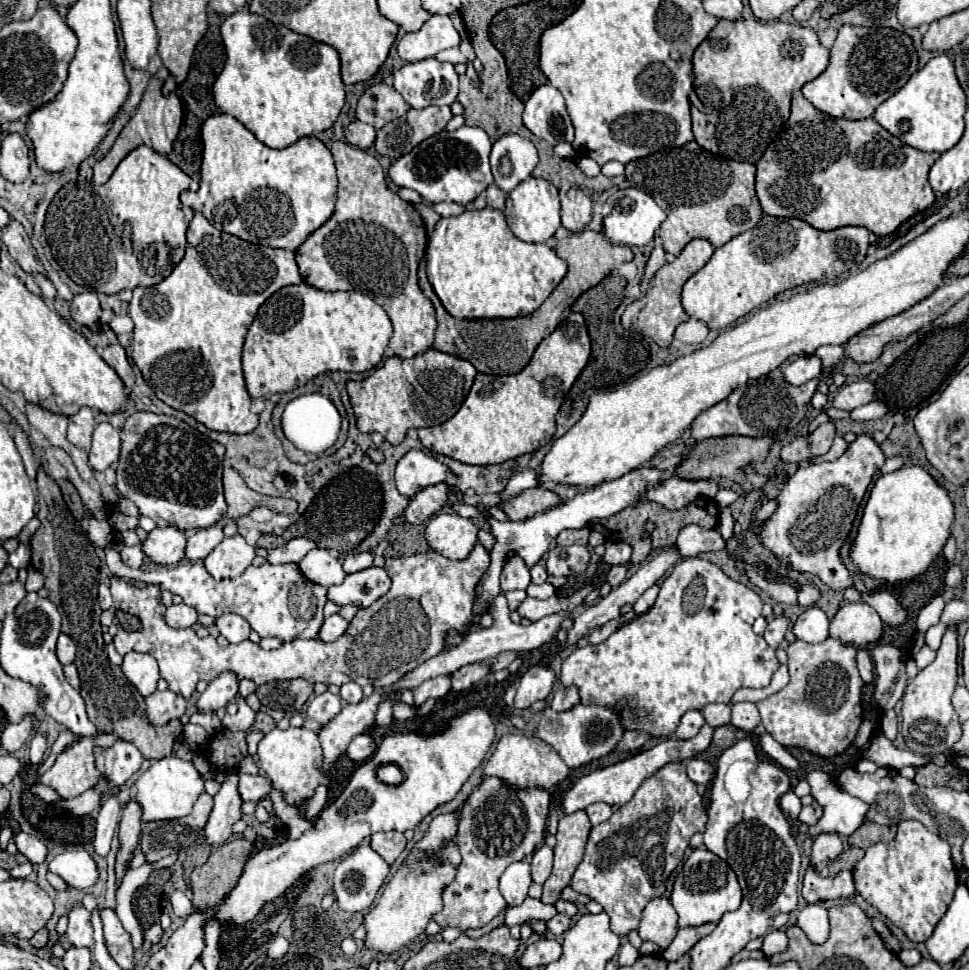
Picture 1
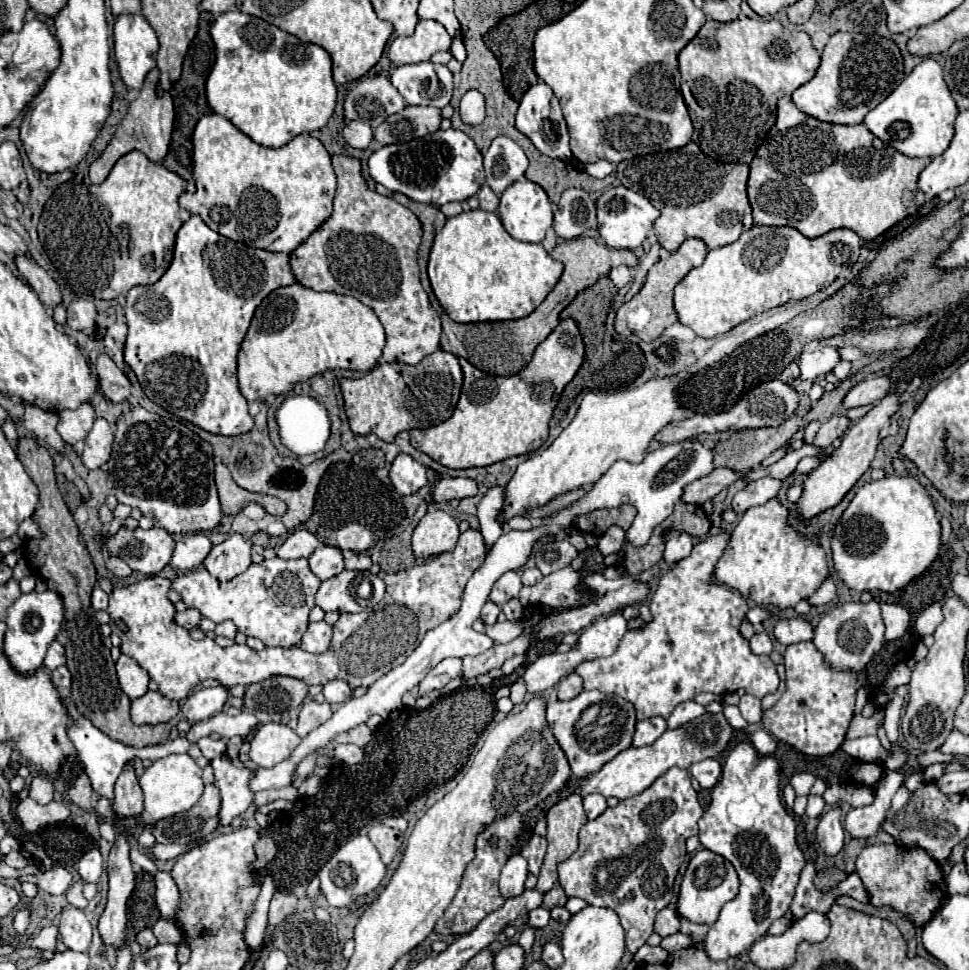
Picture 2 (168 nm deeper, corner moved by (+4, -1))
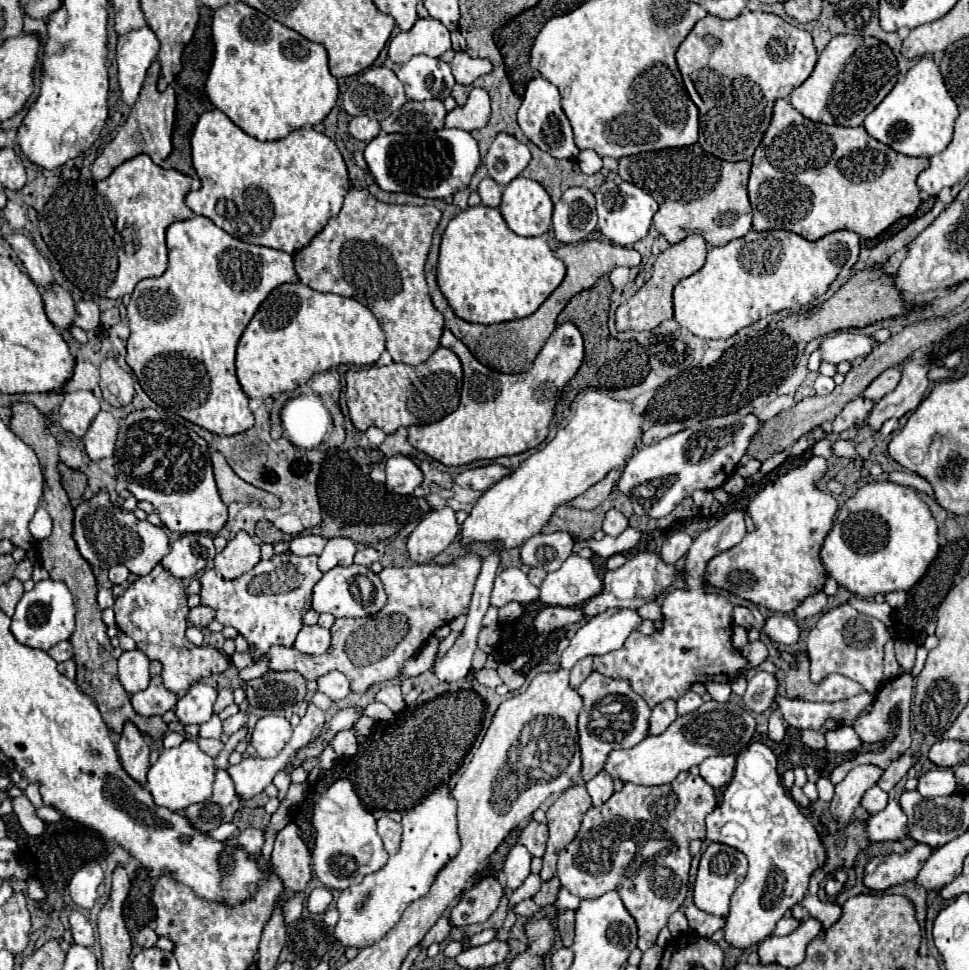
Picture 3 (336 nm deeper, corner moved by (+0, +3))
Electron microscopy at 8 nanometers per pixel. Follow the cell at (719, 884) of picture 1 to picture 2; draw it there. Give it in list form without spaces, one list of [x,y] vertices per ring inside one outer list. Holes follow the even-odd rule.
[[[697,849],[695,855],[691,857],[689,867],[687,867],[683,881],[681,881],[681,891],[679,891],[679,899],[677,899],[677,913],[693,923],[713,925],[717,921],[721,907],[727,901],[735,899],[737,891],[739,891],[739,878],[733,865],[709,849]]]

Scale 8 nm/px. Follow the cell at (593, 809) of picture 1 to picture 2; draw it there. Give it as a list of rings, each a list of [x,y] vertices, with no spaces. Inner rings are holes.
[[[599,793],[585,795],[585,797],[583,797],[583,807],[585,807],[587,817],[593,821],[593,819],[597,819],[597,817],[607,809],[607,805],[605,805],[605,797],[599,795]]]

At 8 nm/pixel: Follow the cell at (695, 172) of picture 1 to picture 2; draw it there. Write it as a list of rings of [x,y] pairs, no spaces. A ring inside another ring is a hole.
[[[693,141],[681,149],[621,161],[617,165],[617,177],[623,187],[645,195],[659,207],[661,215],[655,221],[655,233],[661,247],[669,253],[677,251],[689,237],[703,239],[709,249],[717,249],[737,241],[743,231],[753,227],[751,205],[747,199],[749,165],[715,161]]]

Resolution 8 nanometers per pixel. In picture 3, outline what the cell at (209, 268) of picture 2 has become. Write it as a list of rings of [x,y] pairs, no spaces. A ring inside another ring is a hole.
[[[207,217],[175,221],[167,229],[167,251],[167,271],[161,277],[139,281],[127,305],[131,337],[127,339],[125,361],[137,375],[143,391],[157,405],[171,409],[183,419],[197,423],[215,435],[243,433],[253,427],[253,413],[249,409],[249,397],[243,393],[235,377],[237,341],[257,307],[275,287],[299,281],[293,269],[293,257],[285,251],[239,241],[219,229]],[[201,361],[209,373],[209,387],[201,387]],[[203,389],[209,389],[209,395],[203,395]]]

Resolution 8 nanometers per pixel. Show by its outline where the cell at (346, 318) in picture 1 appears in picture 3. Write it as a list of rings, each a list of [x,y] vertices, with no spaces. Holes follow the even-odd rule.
[[[285,283],[269,293],[237,345],[237,379],[249,399],[267,399],[275,393],[293,391],[311,375],[337,365],[373,365],[385,351],[385,335],[373,313],[355,299],[319,293],[303,283]]]

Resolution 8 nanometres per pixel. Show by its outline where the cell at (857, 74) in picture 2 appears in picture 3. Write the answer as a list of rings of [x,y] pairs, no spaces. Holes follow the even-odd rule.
[[[835,35],[819,55],[813,73],[791,91],[791,105],[807,119],[827,125],[859,127],[865,117],[885,99],[897,83],[897,59],[893,51],[875,37]]]

